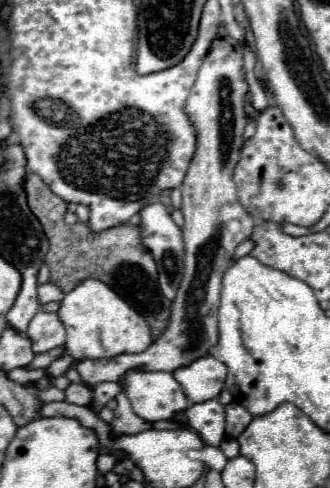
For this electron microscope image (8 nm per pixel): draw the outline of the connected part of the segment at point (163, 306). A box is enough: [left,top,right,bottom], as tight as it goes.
[26,173,170,337]

